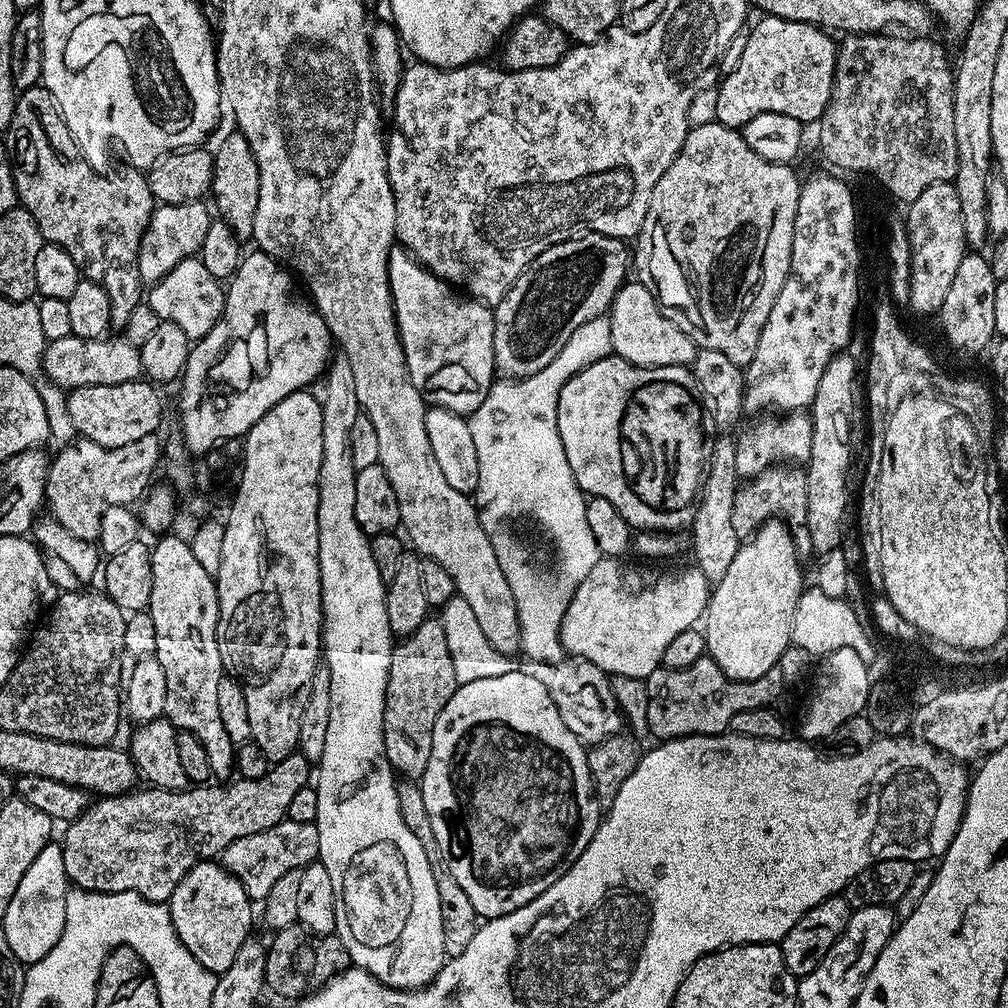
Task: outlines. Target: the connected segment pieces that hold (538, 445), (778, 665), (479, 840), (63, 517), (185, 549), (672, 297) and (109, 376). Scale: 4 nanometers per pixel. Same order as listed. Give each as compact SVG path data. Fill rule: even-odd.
M595 316L592 320L582 322L582 326L578 326L578 330L570 334L566 346L558 350L558 358L554 358L550 366L521 380L497 379L486 398L482 398L482 406L478 406L478 410L467 417L470 435L474 438L474 450L478 454L478 486L474 493L474 503L480 513L482 530L486 530L490 546L494 546L494 554L498 554L498 566L502 566L502 574L506 574L506 582L510 582L510 592L514 594L514 602L518 606L521 651L536 664L555 666L566 658L560 641L560 623L582 578L586 578L586 574L590 574L590 570L594 570L594 566L602 558L598 542L594 542L594 534L586 522L586 493L578 486L570 470L570 462L566 462L566 450L562 450L562 438L556 429L558 396L562 386L566 386L566 382L570 382L574 374L611 355L612 338L608 317ZM519 516L537 520L548 531L557 556L556 577L553 580L548 576L540 576L535 562L520 545L519 538L508 529L508 523Z
M790 646L784 651L782 658L778 658L778 662L774 662L774 666L770 666L770 670L766 670L766 674L762 674L762 678L753 680L731 680L726 674L722 674L722 670L718 670L718 666L710 658L694 662L694 666L686 666L686 670L670 670L661 666L646 677L648 701L650 702L650 707L646 710L649 733L653 737L656 735L655 739L660 742L677 740L683 736L719 736L727 733L730 718L734 718L734 714L738 714L738 710L754 710L755 708L770 708L779 705L779 700L804 675L806 675L805 677L809 675L808 663L810 663L810 657L806 650Z
M513 670L506 674L498 674L498 678L478 678L478 682L466 682L457 687L456 693L442 706L442 714L434 722L434 742L430 746L430 762L426 762L426 770L419 781L422 798L426 802L426 814L430 814L430 830L434 830L434 842L438 842L438 850L450 870L454 874L454 882L462 886L466 898L474 906L477 917L491 918L505 916L522 906L526 906L542 890L554 886L562 874L590 846L590 838L598 830L602 819L602 804L596 799L596 790L592 787L592 778L588 774L588 754L586 745L577 736L570 734L570 726L562 722L562 714L558 714L558 706L554 706L554 698L550 698L550 690L543 679L531 676L528 672Z
M153 434L146 438L138 438L138 442L130 442L130 446L117 448L103 448L98 446L98 442L80 438L59 449L55 453L57 456L54 456L48 465L48 481L44 486L46 508L52 519L57 520L66 530L70 530L70 534L74 534L76 538L98 541L98 530L106 510L110 510L110 506L135 505L153 483L152 475L155 474L156 468L158 472L158 465L162 460L162 440L158 437L159 435Z
M173 534L159 537L151 554L151 570L153 585L151 586L151 602L147 607L150 618L154 618L154 638L156 639L156 661L166 670L166 706L163 719L169 720L181 732L194 734L198 742L202 742L206 750L206 758L210 761L213 777L231 777L236 763L237 745L232 743L230 734L226 734L226 726L222 726L222 718L218 714L218 682L222 675L220 655L218 654L218 618L220 603L217 600L215 577L206 572L192 553L189 543Z
M715 122L689 127L682 150L658 178L640 233L634 237L635 279L652 289L666 318L700 348L718 350L741 366L754 358L762 326L790 270L794 214L798 214L802 183L794 169L792 164L766 162L754 154L735 128Z
M70 335L47 341L44 350L43 375L51 383L57 384L61 390L114 386L141 379L140 350L130 346L130 342L122 338L112 339L91 340Z

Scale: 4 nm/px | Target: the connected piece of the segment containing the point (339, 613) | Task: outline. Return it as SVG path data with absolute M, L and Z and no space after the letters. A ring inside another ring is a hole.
M343 354L333 355L326 375L323 377L324 396L320 400L322 406L322 466L320 467L320 485L318 486L318 566L320 567L320 585L322 586L322 614L324 615L324 630L322 633L322 660L327 665L330 674L330 718L327 723L326 744L322 756L318 761L318 769L314 772L314 787L318 794L318 814L316 815L316 829L318 830L318 846L320 855L318 862L326 866L326 874L330 874L330 882L336 891L336 930L342 946L348 951L348 959L355 967L365 968L371 976L376 976L387 988L402 988L405 990L419 990L432 982L440 968L446 963L444 943L442 942L442 906L438 906L438 882L434 882L434 870L426 858L426 850L422 850L422 842L406 826L400 813L400 803L396 793L397 777L386 758L384 745L384 703L386 702L386 686L390 674L390 662L394 637L390 630L390 618L386 618L386 582L382 574L378 574L378 566L374 562L372 541L358 526L358 518L354 518L354 482L356 481L357 468L354 458L350 458L350 429L362 414L358 393L354 391L354 373L350 362Z

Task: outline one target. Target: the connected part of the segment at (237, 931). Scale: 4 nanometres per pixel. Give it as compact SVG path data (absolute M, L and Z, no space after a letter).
M215 859L199 860L174 886L174 894L166 902L174 930L182 938L182 946L217 974L230 970L242 942L250 938L254 901L246 894L242 882Z

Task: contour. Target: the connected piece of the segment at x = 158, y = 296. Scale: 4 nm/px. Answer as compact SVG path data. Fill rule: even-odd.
M189 258L178 262L166 278L162 278L158 283L151 285L146 292L146 302L158 314L160 321L169 320L174 322L184 331L189 340L195 342L200 340L219 322L220 315L224 309L225 289L221 281L206 270L206 266L200 258Z

